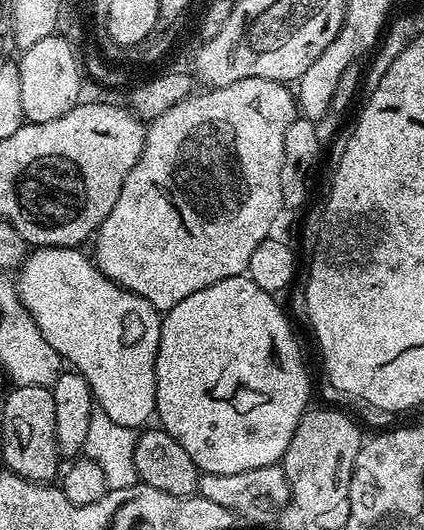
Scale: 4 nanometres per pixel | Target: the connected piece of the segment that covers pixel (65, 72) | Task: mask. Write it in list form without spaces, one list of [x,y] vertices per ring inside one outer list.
[[[55,33],[44,37],[44,41],[36,41],[32,49],[21,52],[17,64],[20,69],[22,104],[29,122],[56,121],[56,117],[64,117],[68,109],[80,102],[81,95],[78,94],[82,91],[82,77],[84,79],[80,59],[76,48],[62,35]]]

